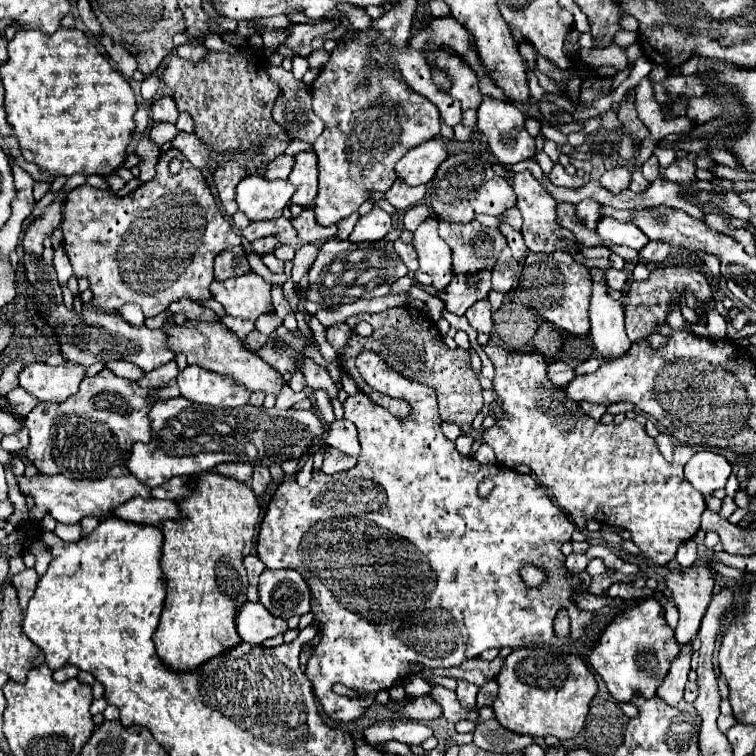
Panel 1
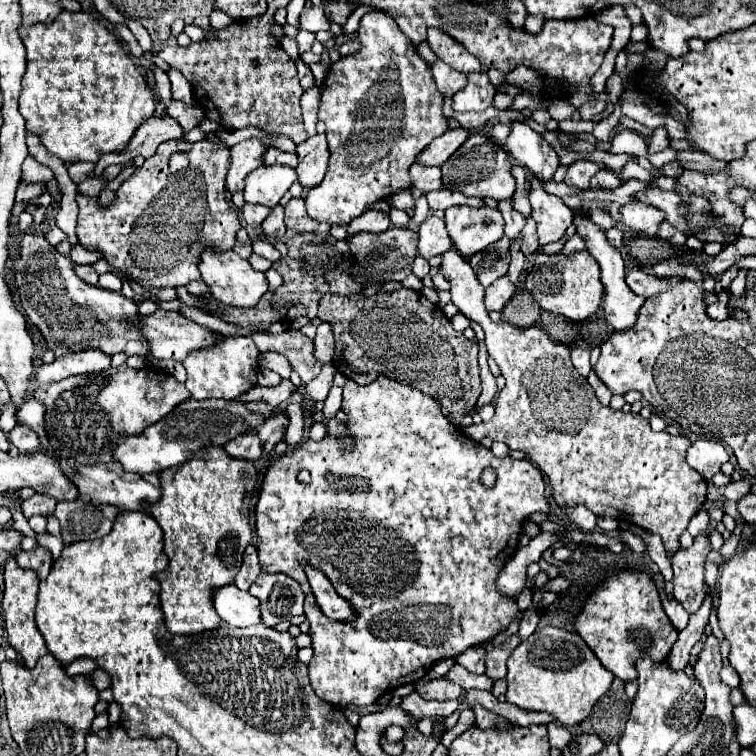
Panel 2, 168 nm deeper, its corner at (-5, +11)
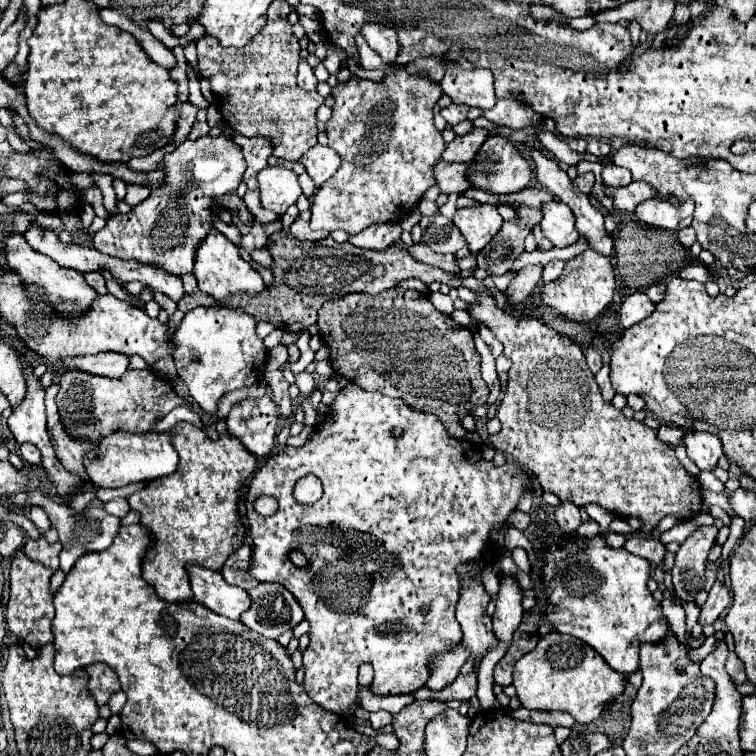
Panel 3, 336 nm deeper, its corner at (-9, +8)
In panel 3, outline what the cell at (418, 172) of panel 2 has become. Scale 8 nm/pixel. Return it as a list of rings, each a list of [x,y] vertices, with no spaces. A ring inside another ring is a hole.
[[[439,161],[435,165],[435,177],[437,185],[441,187],[441,193],[465,193],[471,183],[467,179],[467,163],[447,163]]]

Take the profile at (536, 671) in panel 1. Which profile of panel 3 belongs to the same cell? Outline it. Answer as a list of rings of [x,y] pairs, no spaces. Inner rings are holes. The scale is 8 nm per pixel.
[[[551,631],[539,639],[533,651],[523,655],[515,663],[513,685],[517,689],[521,705],[527,709],[567,711],[575,717],[577,723],[591,723],[601,715],[609,701],[617,699],[623,693],[627,675],[611,669],[609,663],[587,643]]]

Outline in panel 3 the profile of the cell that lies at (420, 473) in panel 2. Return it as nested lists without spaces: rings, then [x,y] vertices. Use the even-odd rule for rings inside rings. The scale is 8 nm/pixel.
[[[349,383],[347,387],[343,387],[337,395],[337,399],[331,403],[331,407],[325,413],[325,421],[315,425],[313,435],[307,439],[307,443],[303,447],[285,447],[281,449],[277,455],[271,455],[267,461],[261,463],[261,467],[257,469],[257,473],[253,475],[251,483],[249,483],[249,491],[245,497],[245,509],[247,509],[247,525],[249,525],[249,535],[253,539],[251,545],[251,563],[249,563],[249,575],[255,577],[259,583],[281,583],[287,591],[291,591],[295,595],[295,599],[299,601],[299,605],[303,607],[305,619],[309,621],[309,647],[303,651],[303,667],[305,667],[305,691],[307,695],[319,703],[321,707],[325,707],[327,711],[337,713],[339,717],[353,717],[353,711],[357,709],[357,695],[359,695],[359,685],[357,685],[357,671],[359,665],[369,663],[375,669],[375,679],[373,679],[373,693],[379,695],[401,695],[401,693],[415,693],[417,689],[421,689],[427,679],[429,679],[429,667],[427,661],[431,655],[437,655],[453,645],[457,645],[461,641],[461,631],[459,631],[459,623],[455,619],[455,605],[459,599],[459,591],[461,591],[461,583],[457,577],[457,567],[461,563],[467,563],[471,559],[481,559],[479,555],[485,555],[487,551],[493,551],[493,541],[489,537],[493,525],[497,523],[505,523],[507,517],[515,511],[519,499],[523,497],[523,491],[531,489],[531,477],[527,473],[521,471],[521,467],[517,463],[505,463],[501,467],[495,467],[491,461],[485,461],[481,457],[481,449],[475,443],[469,443],[465,439],[453,439],[447,435],[445,427],[439,423],[439,419],[435,415],[427,415],[427,413],[417,413],[413,409],[409,409],[401,399],[391,399],[387,395],[381,393],[371,393],[365,391],[361,387],[357,387],[355,383]],[[393,427],[401,427],[403,435],[401,437],[393,437],[391,431]],[[305,473],[311,473],[315,477],[321,479],[323,483],[323,497],[313,503],[313,505],[299,505],[293,497],[293,485],[291,481],[299,481],[301,477],[305,477]],[[261,495],[269,495],[275,497],[279,501],[279,509],[275,515],[271,517],[261,517],[255,509],[253,509],[253,501]],[[289,551],[301,551],[307,559],[309,565],[299,569],[289,561]],[[423,605],[431,605],[431,611],[427,615],[421,615],[421,607]]]

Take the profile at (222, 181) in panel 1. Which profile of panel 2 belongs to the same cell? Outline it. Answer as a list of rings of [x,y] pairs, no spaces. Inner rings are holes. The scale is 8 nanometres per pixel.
[[[245,140],[235,144],[229,152],[231,152],[231,168],[227,172],[227,190],[235,194],[243,190],[245,176],[261,164],[265,146],[259,140]]]

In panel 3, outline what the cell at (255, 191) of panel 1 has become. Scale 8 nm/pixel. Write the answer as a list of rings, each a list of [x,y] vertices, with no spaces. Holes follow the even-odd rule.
[[[281,165],[265,167],[259,175],[259,191],[261,191],[261,205],[265,209],[283,215],[301,195],[301,187],[297,175]]]

